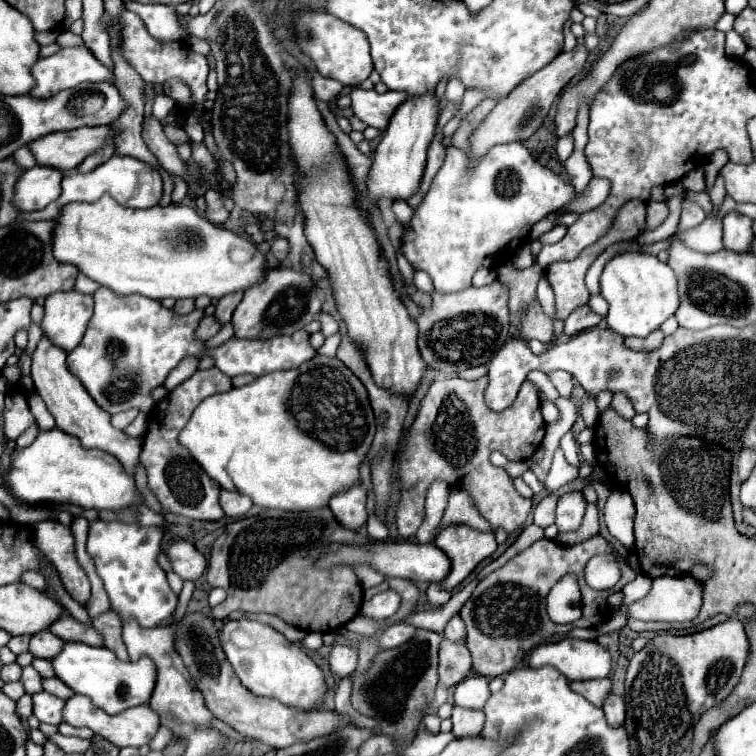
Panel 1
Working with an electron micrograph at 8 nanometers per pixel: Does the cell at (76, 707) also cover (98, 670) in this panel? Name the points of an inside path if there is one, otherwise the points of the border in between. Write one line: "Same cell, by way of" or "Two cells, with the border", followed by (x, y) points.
Two cells, with the border (75, 695), (88, 696), (97, 708), (101, 708), (101, 710), (110, 715), (120, 714), (135, 706), (148, 705)

